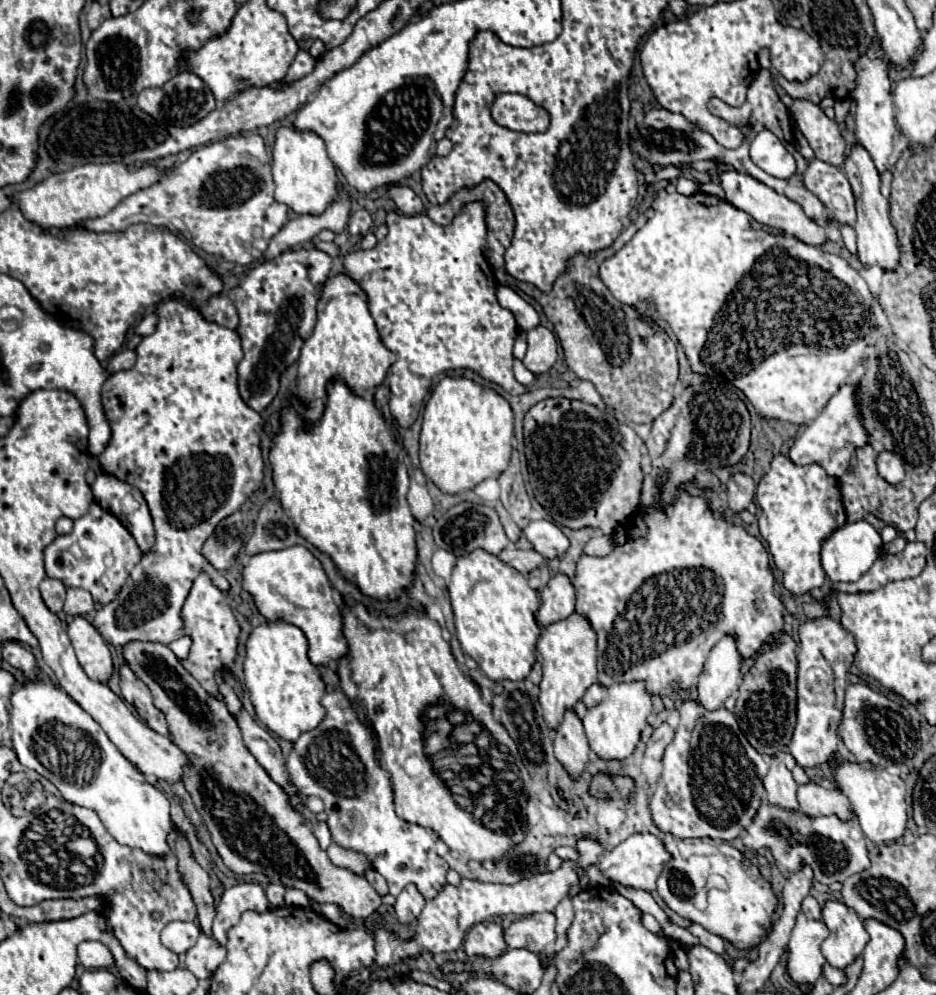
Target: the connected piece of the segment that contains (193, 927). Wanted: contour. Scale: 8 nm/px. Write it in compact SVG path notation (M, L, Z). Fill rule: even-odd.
M169 922L163 932L161 932L161 942L163 946L167 946L169 950L173 950L175 954L183 954L187 952L191 946L195 946L197 938L199 938L201 930L197 924L193 922Z

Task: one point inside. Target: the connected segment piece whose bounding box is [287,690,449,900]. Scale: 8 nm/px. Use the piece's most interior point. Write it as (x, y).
(337, 761)

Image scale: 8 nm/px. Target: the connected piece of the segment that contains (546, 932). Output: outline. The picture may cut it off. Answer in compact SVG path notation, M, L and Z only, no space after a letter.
M539 912L513 920L505 930L505 942L509 948L527 948L539 954L547 944L555 942L555 936L555 914L551 912Z

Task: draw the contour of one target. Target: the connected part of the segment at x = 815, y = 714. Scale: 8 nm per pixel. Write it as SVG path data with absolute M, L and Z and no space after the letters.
M819 616L803 622L799 626L799 638L801 650L797 656L797 726L789 752L801 768L817 768L821 764L837 762L838 726L843 716L847 670L853 662L855 640L841 626L841 622L833 620L831 616Z

